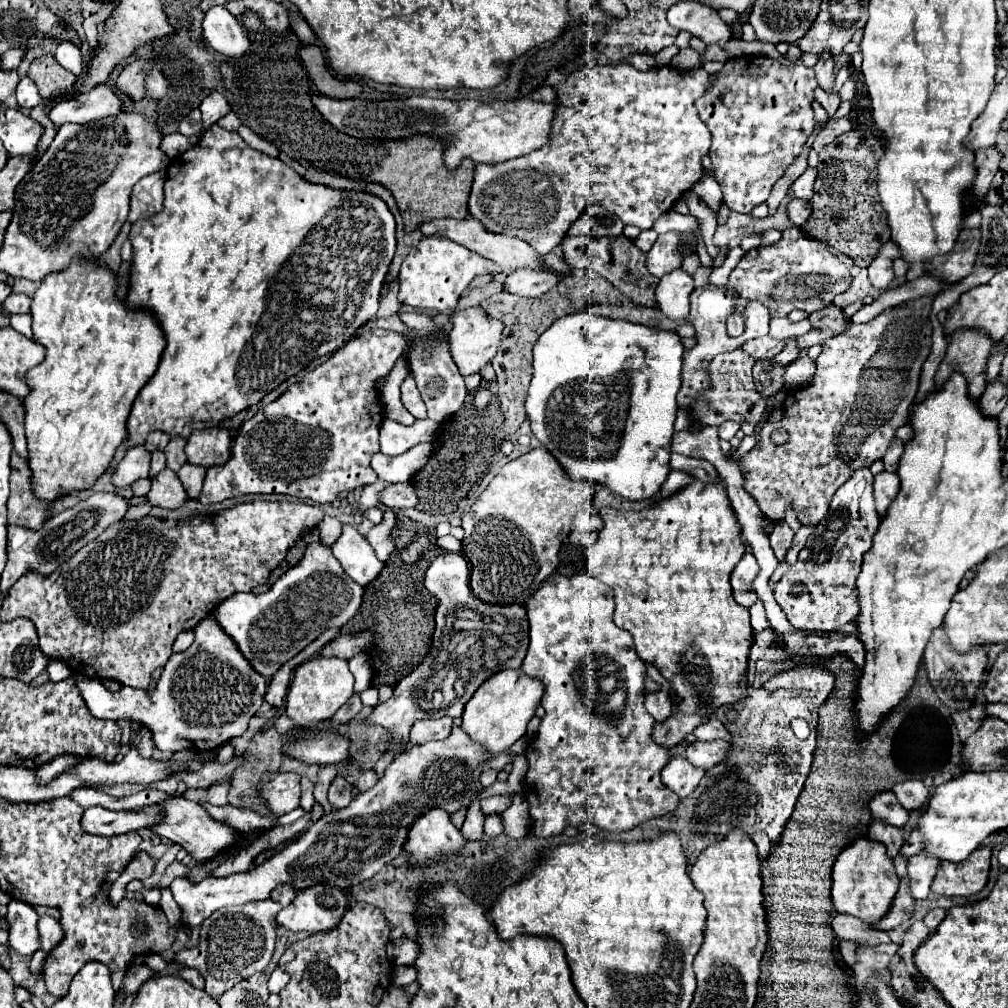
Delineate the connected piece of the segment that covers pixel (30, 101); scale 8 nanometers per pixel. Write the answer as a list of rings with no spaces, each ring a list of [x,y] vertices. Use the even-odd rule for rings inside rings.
[[[28,77],[20,79],[20,83],[16,87],[16,99],[18,99],[18,105],[24,109],[32,109],[42,101],[38,95],[38,87]]]

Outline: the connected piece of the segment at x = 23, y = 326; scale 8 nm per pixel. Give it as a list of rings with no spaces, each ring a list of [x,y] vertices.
[[[10,315],[10,325],[24,337],[32,337],[32,317],[30,315]]]

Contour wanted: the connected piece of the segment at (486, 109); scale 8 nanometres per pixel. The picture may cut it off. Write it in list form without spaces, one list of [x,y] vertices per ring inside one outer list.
[[[318,95],[314,105],[318,111],[342,133],[358,139],[406,139],[412,135],[432,135],[444,145],[444,165],[454,171],[460,167],[462,159],[472,159],[474,163],[502,163],[514,157],[522,157],[548,143],[550,125],[558,103],[544,105],[532,99],[518,101],[448,101],[448,99],[430,99],[430,97],[408,97],[396,101],[364,101],[364,99],[330,99]]]

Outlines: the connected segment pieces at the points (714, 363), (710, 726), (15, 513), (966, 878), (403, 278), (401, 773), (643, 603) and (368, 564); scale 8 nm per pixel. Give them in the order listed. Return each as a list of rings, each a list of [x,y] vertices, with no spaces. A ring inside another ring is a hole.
[[[742,349],[722,353],[710,361],[708,373],[712,379],[712,389],[708,389],[694,405],[692,415],[704,425],[722,425],[724,421],[736,421],[736,423],[752,423],[756,425],[764,413],[764,397],[756,391],[754,379],[752,379],[752,367],[756,359],[744,353]]]
[[[708,719],[706,723],[698,725],[698,727],[694,729],[694,735],[696,735],[700,741],[714,741],[714,739],[730,741],[728,729],[726,729],[718,719]]]
[[[12,451],[12,475],[8,497],[8,523],[26,529],[40,529],[46,523],[46,511],[50,503],[38,501],[32,493],[32,473],[28,463]]]
[[[978,847],[966,861],[952,863],[952,861],[942,861],[934,881],[932,881],[932,891],[936,895],[972,895],[984,889],[988,881],[988,871],[990,871],[990,853],[992,847]]]
[[[424,237],[408,253],[402,265],[404,269],[400,269],[398,299],[404,305],[410,305],[420,311],[442,311],[442,313],[454,313],[458,297],[476,275],[498,275],[502,271],[496,263],[444,237]]]
[[[454,727],[452,735],[444,741],[430,741],[422,745],[412,745],[406,753],[402,753],[394,763],[388,765],[384,777],[366,793],[354,797],[354,801],[346,809],[338,809],[334,813],[322,815],[308,831],[304,831],[298,839],[294,839],[290,845],[286,845],[282,851],[274,853],[268,861],[258,865],[254,871],[230,875],[224,879],[206,877],[200,883],[190,883],[186,877],[178,877],[170,885],[174,901],[182,909],[182,921],[190,927],[200,925],[204,919],[208,919],[214,911],[228,907],[228,905],[244,905],[248,901],[262,901],[270,897],[270,893],[278,885],[292,885],[298,889],[308,889],[308,885],[324,883],[334,885],[338,889],[350,889],[362,881],[368,881],[374,877],[388,861],[394,861],[394,857],[400,855],[410,825],[414,825],[418,813],[426,813],[426,809],[440,807],[446,813],[456,813],[460,809],[468,809],[470,803],[484,791],[482,783],[478,781],[478,775],[482,773],[482,763],[486,763],[490,757],[482,753],[482,745],[474,745],[470,737],[460,727]]]
[[[694,479],[686,489],[674,493],[666,501],[658,501],[656,507],[644,509],[640,513],[620,513],[616,509],[602,509],[602,519],[604,519],[604,529],[598,533],[596,545],[588,551],[588,569],[590,573],[600,579],[602,583],[610,585],[616,593],[616,611],[614,611],[614,623],[622,629],[626,629],[634,637],[634,647],[636,653],[642,661],[654,665],[662,677],[670,683],[674,695],[678,697],[678,709],[682,713],[702,713],[704,717],[714,715],[718,707],[732,705],[736,701],[742,701],[746,697],[746,671],[748,671],[748,657],[750,657],[750,647],[752,647],[752,627],[750,627],[750,613],[748,609],[742,609],[734,597],[732,597],[732,587],[730,587],[730,573],[736,567],[736,563],[742,559],[746,547],[740,537],[740,525],[734,517],[734,511],[730,507],[730,501],[726,497],[726,489],[722,481],[708,483],[708,487],[700,481]]]
[[[344,525],[342,535],[330,549],[344,567],[346,575],[350,575],[362,587],[374,581],[384,567],[378,563],[378,557],[374,555],[374,549],[370,549],[368,541],[350,525]]]

